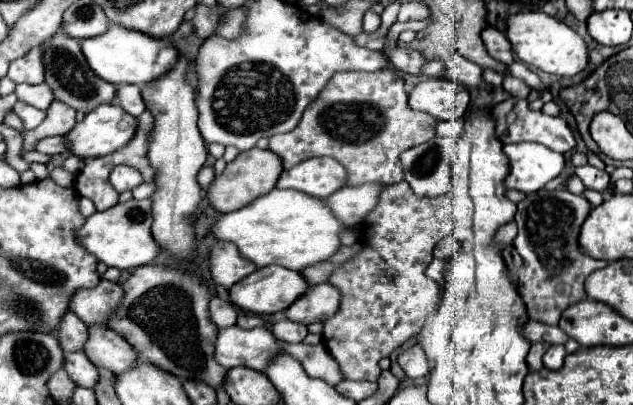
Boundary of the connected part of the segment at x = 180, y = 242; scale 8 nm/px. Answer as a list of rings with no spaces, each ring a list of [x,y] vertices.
[[[180,56],[176,66],[162,78],[146,84],[142,88],[142,98],[146,108],[154,114],[154,130],[148,146],[148,158],[152,168],[156,168],[156,192],[152,196],[152,234],[156,242],[170,250],[178,258],[190,260],[194,254],[194,222],[188,218],[198,208],[204,192],[196,182],[198,170],[206,162],[206,142],[198,130],[198,108],[194,100],[194,90],[184,80],[188,60]]]

